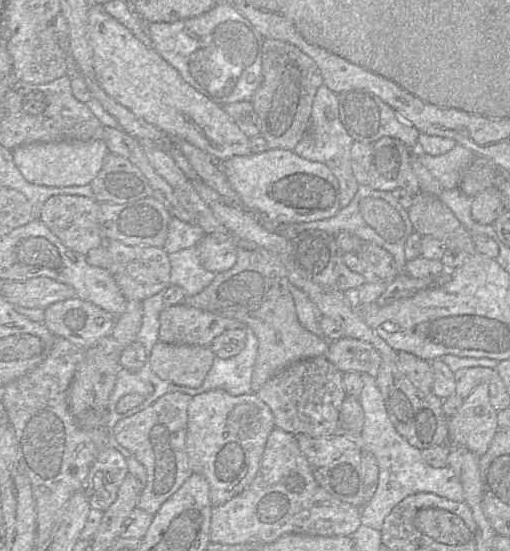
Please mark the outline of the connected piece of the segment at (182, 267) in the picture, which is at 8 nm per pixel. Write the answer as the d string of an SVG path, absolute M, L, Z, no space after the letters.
M197 246L168 255L171 265L170 285L182 287L186 296L201 292L216 275L201 265Z

